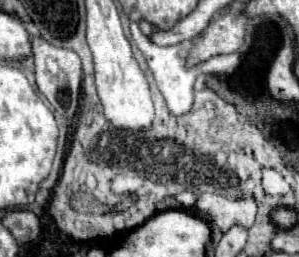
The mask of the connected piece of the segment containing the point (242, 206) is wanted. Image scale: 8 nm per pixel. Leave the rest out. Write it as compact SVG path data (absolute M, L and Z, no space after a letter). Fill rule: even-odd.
M200 194L196 200L196 208L210 218L220 232L228 232L234 224L250 228L256 216L254 198L248 200L228 200L218 194Z

